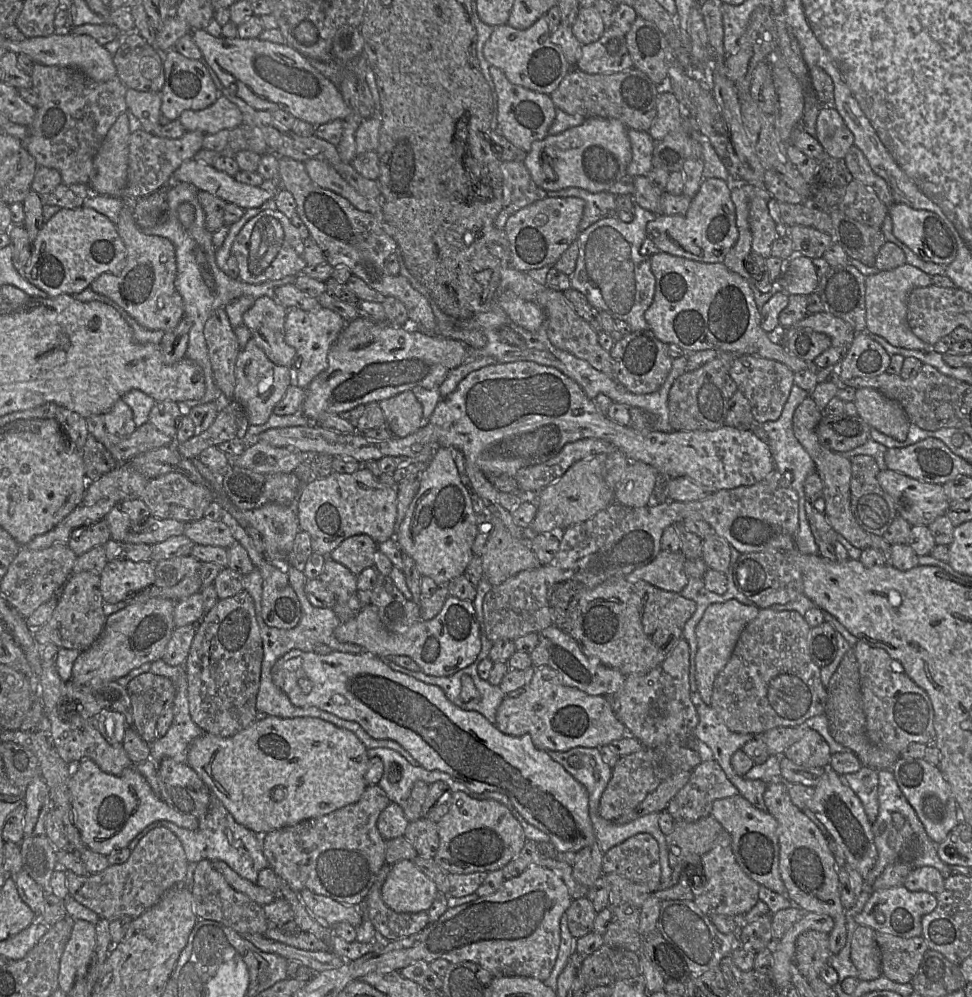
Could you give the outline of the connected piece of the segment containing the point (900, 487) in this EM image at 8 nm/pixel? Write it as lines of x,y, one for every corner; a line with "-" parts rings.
879,471
877,480
891,497
899,516
913,525
928,526
945,515
951,501
941,484
924,483
897,471

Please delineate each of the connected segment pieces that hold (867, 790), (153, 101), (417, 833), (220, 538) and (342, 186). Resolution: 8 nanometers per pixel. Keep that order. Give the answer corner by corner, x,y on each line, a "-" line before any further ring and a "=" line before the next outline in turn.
862,766
857,772
841,776
860,799
869,822
875,822
879,808
878,770
=
128,88
125,95
128,110
139,120
142,130
156,135
156,130
161,127
160,116
162,99
160,92
143,92
=
422,817
409,822
403,836
419,856
433,859
439,846
437,823
=
202,518
185,523
183,535
198,545
212,545
226,549
235,542
230,528
221,520
211,521
=
312,158
306,160
304,166
309,177
316,185
339,194
360,211
369,211
365,198
327,162

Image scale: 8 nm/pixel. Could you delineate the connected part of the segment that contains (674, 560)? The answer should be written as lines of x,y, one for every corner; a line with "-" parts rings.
661,550
652,562
624,577
629,582
643,580
662,590
680,593
689,578
684,571
685,560
680,552

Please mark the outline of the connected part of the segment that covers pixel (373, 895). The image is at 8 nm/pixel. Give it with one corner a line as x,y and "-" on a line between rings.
384,864
365,897
365,916
372,922
377,935
387,940
398,940
423,930
429,924
427,911
397,913
382,900
381,889
391,865

